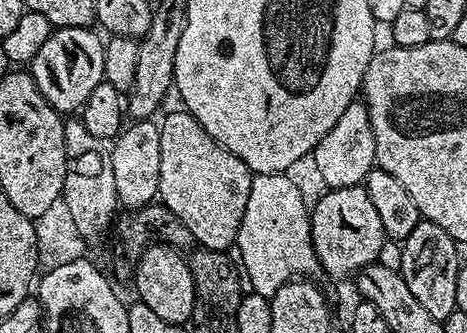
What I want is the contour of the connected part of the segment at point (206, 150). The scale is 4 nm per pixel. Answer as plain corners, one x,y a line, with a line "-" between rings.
185,111
161,118
160,187
158,197
176,219
193,235
203,249
229,250
237,242
244,207
248,207
248,191
252,191
249,167
232,151
228,151
198,120

